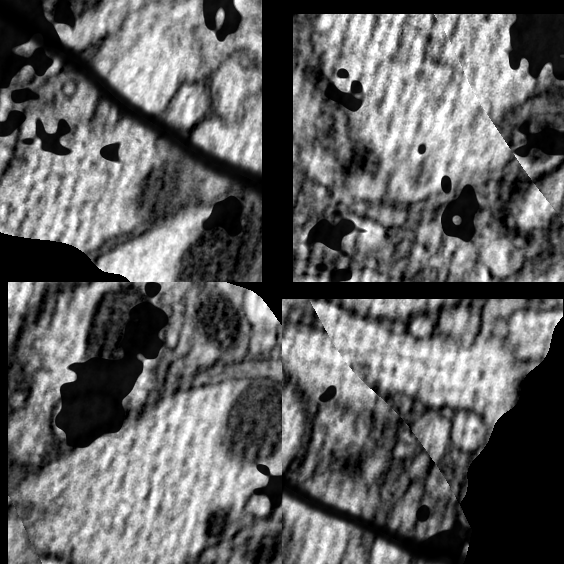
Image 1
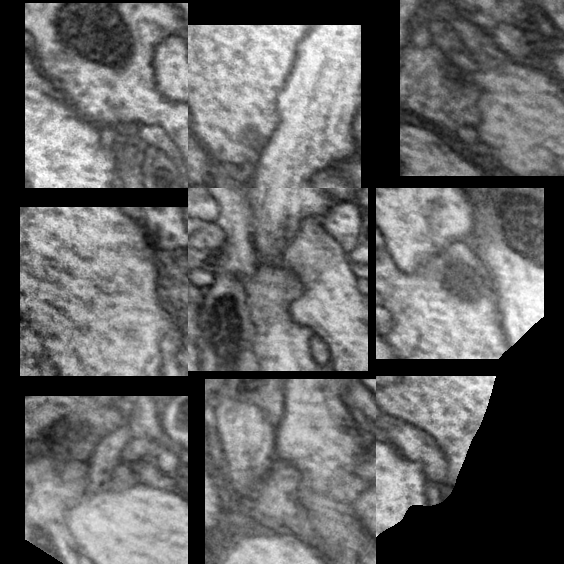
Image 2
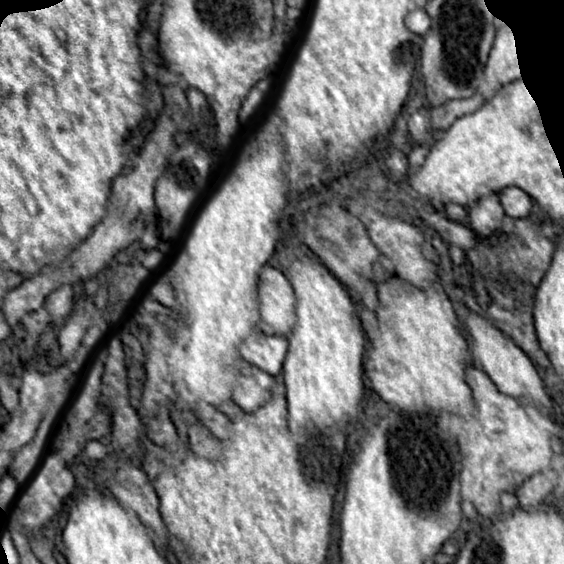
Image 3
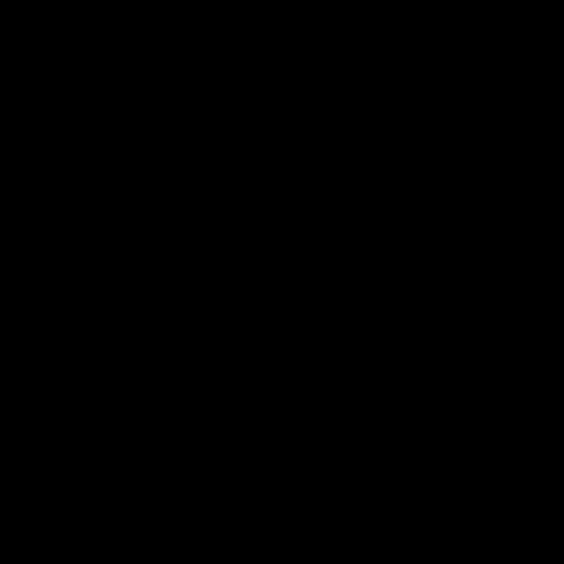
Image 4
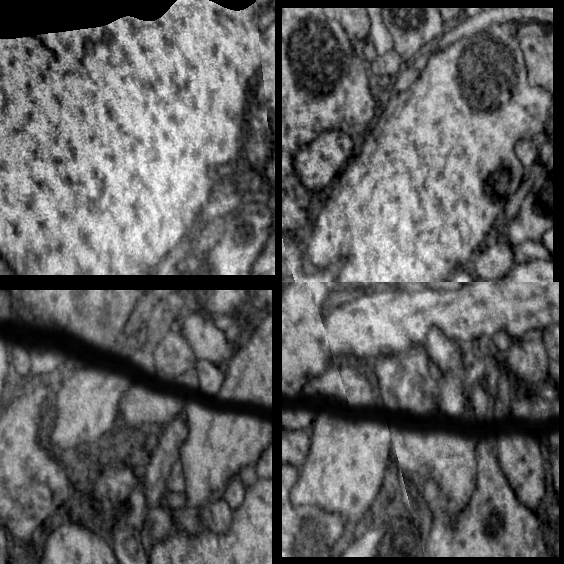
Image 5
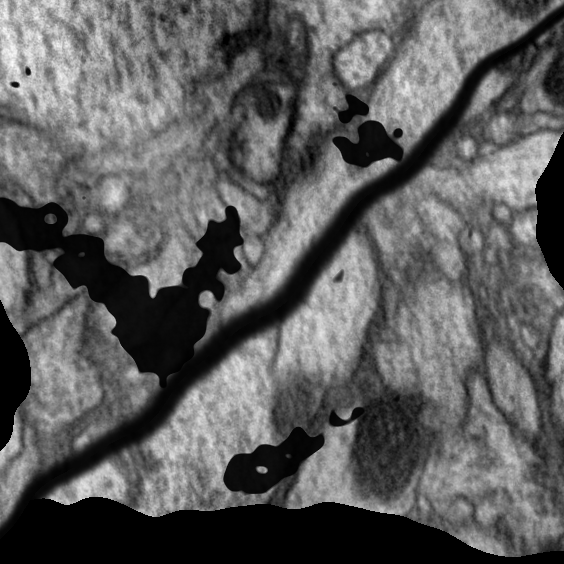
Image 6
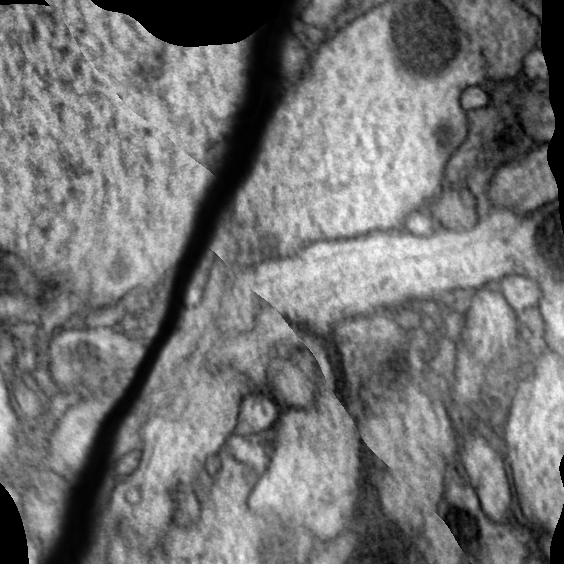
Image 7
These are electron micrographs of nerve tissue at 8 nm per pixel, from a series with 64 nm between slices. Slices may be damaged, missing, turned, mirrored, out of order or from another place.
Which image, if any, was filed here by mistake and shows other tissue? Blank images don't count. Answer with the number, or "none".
none

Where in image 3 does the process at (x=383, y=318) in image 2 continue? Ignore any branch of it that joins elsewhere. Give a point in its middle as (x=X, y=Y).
(x=203, y=444)

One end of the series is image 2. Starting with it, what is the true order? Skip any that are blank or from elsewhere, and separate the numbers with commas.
2, 7, 1, 5, 6, 3

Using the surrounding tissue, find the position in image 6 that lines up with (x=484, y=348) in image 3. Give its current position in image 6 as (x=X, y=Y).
(x=492, y=356)

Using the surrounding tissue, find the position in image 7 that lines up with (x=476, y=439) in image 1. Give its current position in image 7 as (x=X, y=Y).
(x=532, y=293)

